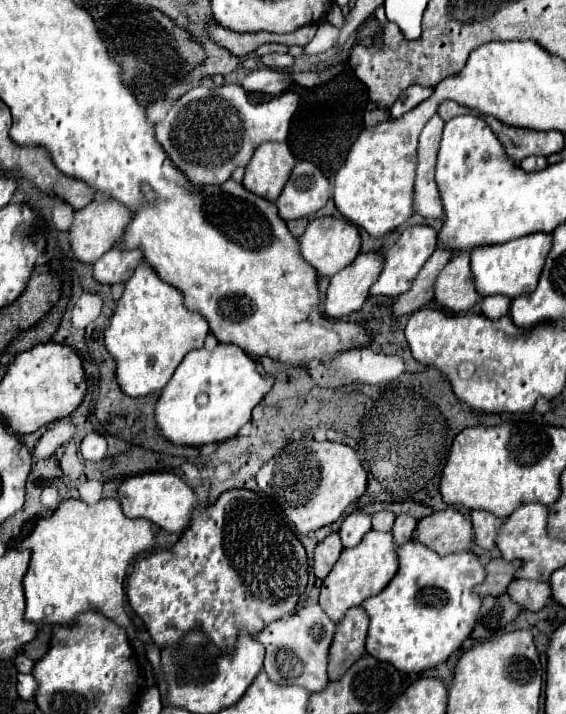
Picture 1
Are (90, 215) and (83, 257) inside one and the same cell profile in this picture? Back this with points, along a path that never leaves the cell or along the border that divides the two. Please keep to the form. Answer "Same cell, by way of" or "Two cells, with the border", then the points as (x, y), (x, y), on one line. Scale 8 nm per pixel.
Same cell, by way of (96, 222), (92, 249)

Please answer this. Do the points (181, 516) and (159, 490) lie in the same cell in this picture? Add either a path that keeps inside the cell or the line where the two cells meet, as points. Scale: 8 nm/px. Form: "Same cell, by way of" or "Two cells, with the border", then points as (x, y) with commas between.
Same cell, by way of (168, 504)

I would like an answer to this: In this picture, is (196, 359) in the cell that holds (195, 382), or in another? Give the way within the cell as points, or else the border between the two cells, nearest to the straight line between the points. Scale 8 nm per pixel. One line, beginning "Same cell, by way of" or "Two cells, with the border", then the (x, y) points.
Same cell, by way of (199, 371)

